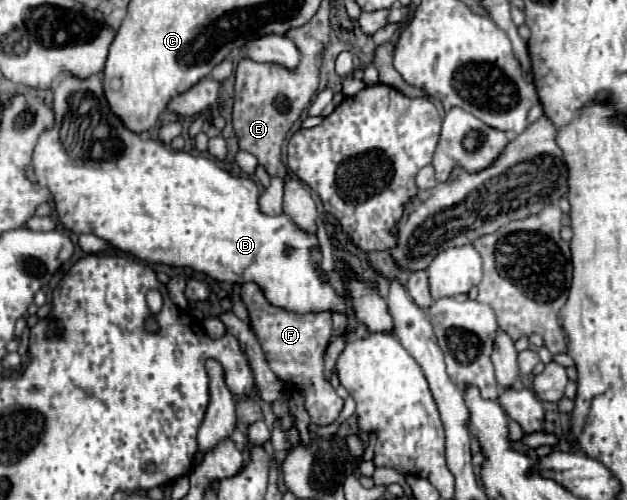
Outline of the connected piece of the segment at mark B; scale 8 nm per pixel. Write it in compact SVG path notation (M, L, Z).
M70 72L62 74L62 78L58 80L58 84L54 86L54 98L52 98L52 110L54 110L54 124L48 126L40 138L38 138L38 144L34 148L34 156L32 156L32 170L34 170L34 178L40 186L46 186L54 198L54 204L56 204L56 218L58 218L58 224L62 224L66 230L74 232L74 234L94 234L102 240L106 240L112 248L120 250L120 252L126 252L126 254L132 254L148 264L166 264L166 266L180 266L180 268L192 268L196 272L202 272L214 280L220 280L220 282L256 282L264 292L266 292L266 298L274 304L274 306L282 306L286 310L294 310L294 312L320 312L320 310L332 310L332 312L348 312L354 310L358 314L358 320L364 322L370 330L374 332L392 332L394 330L394 324L392 324L392 316L388 312L388 306L386 306L386 300L378 294L378 286L376 282L358 282L354 280L354 272L346 268L346 274L352 278L350 284L346 284L346 290L350 290L350 296L346 298L340 298L334 294L332 286L328 284L326 278L320 278L318 276L318 262L314 260L314 252L312 248L318 246L318 238L316 236L310 236L302 230L298 230L290 218L286 218L284 214L280 216L266 216L258 210L258 186L254 180L250 178L236 178L228 172L224 172L214 160L208 160L206 156L196 156L196 154L190 154L190 152L178 152L178 150L172 150L170 146L162 144L160 140L150 140L150 138L142 138L134 132L130 132L118 116L112 114L112 110L108 108L108 102L104 98L104 92L102 92L102 78L100 74L92 74L90 78L76 78L72 76Z

